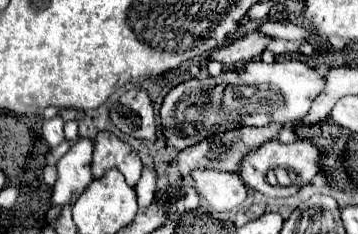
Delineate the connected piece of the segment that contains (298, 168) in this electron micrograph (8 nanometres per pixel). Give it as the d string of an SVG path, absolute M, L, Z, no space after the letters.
M274 139L274 141L264 143L262 147L250 151L250 153L242 159L240 177L242 177L242 181L244 181L250 189L260 191L260 193L264 193L266 197L290 197L290 195L296 193L296 185L290 185L290 187L280 187L280 185L276 185L276 187L272 187L272 185L268 185L268 181L266 181L266 173L268 173L270 169L276 169L276 167L284 167L284 169L288 169L288 171L296 171L298 177L300 177L300 185L298 185L298 187L302 187L302 185L312 183L314 175L320 173L320 169L322 169L322 159L324 159L324 149L316 147L312 141L302 141L302 139L298 139L298 141L290 143L290 145L284 145L284 143L280 143L278 139Z

